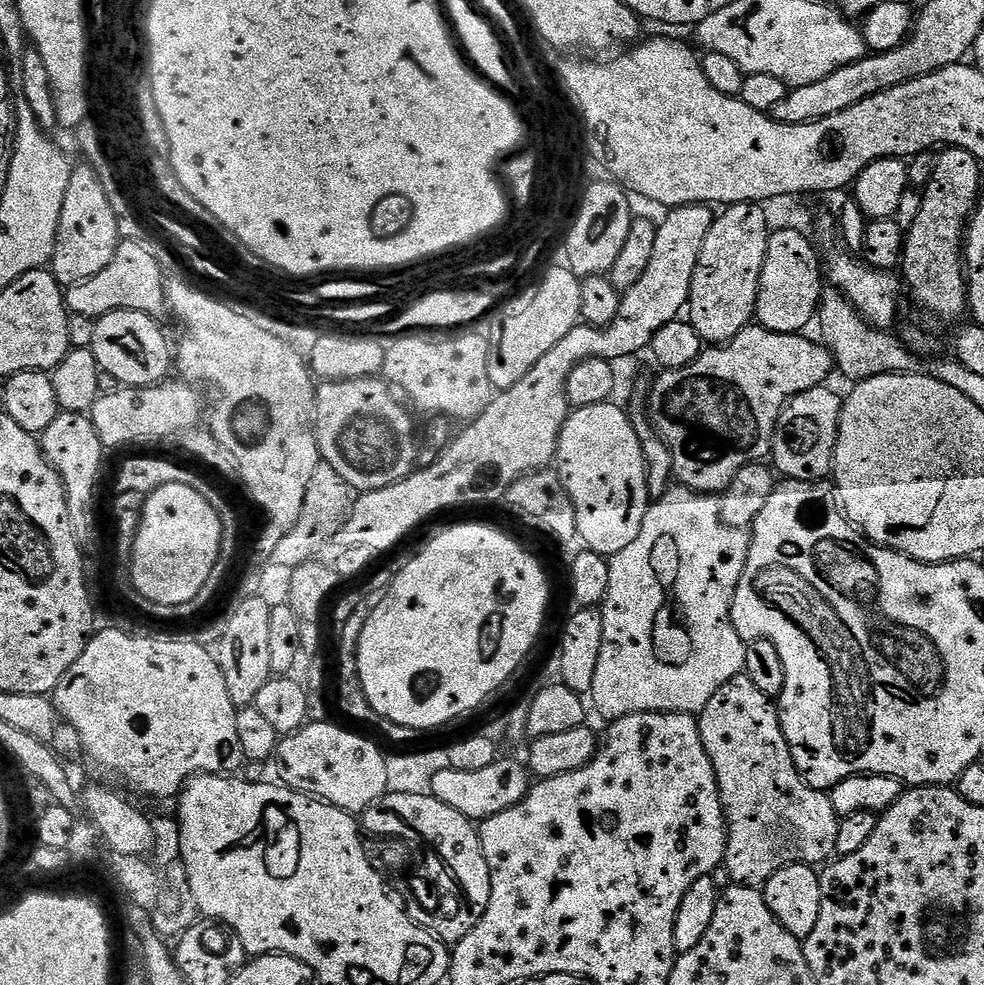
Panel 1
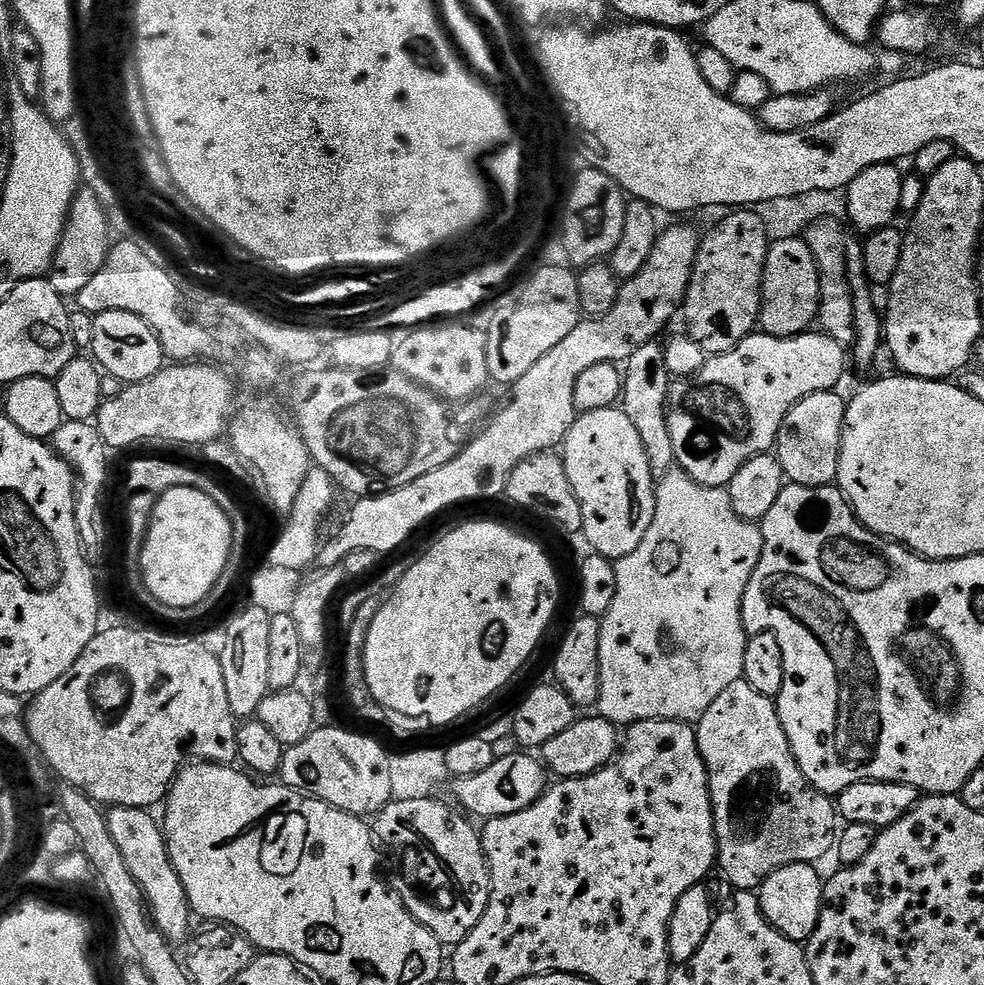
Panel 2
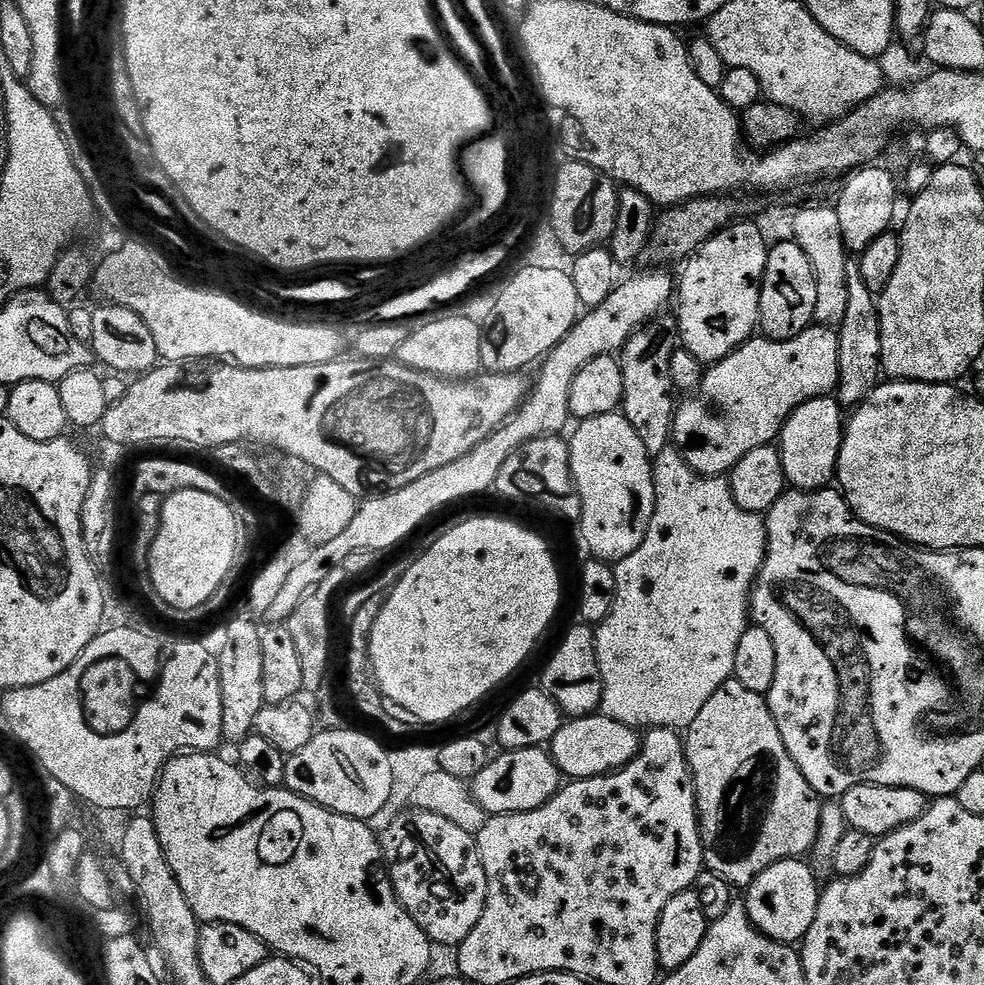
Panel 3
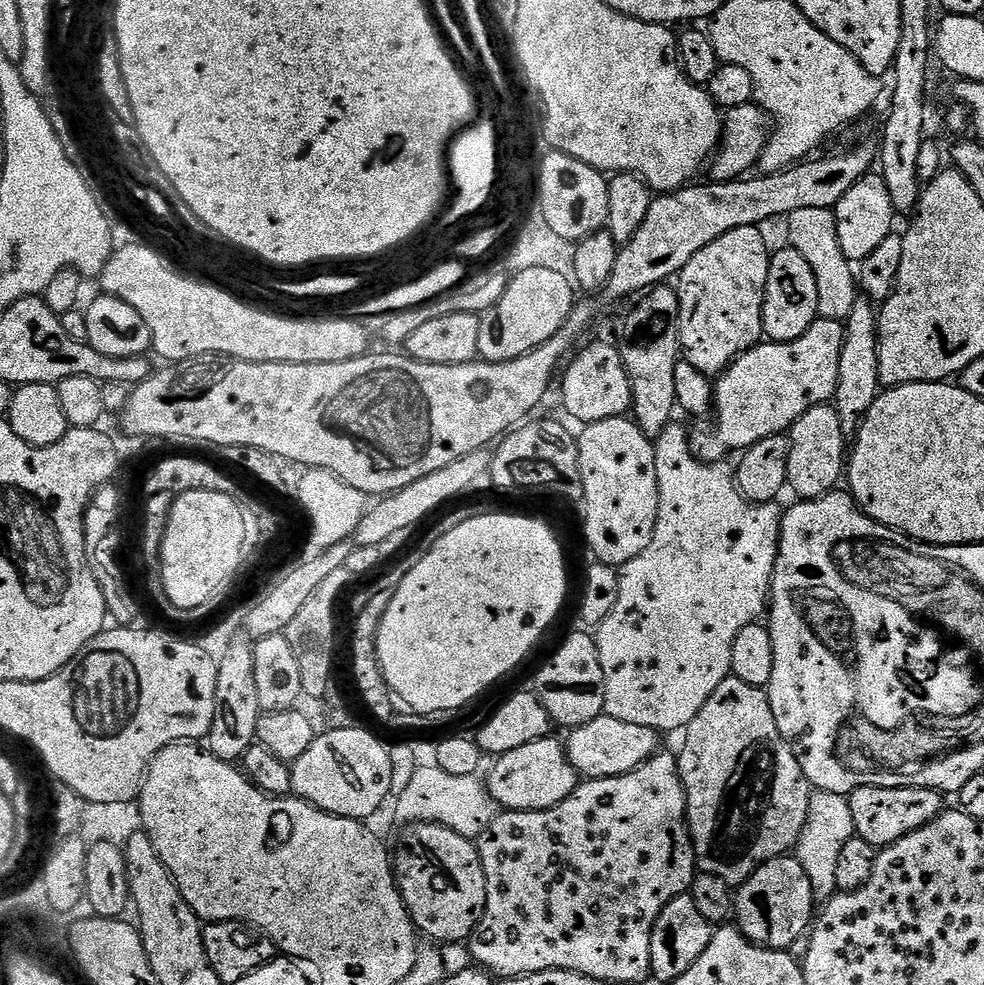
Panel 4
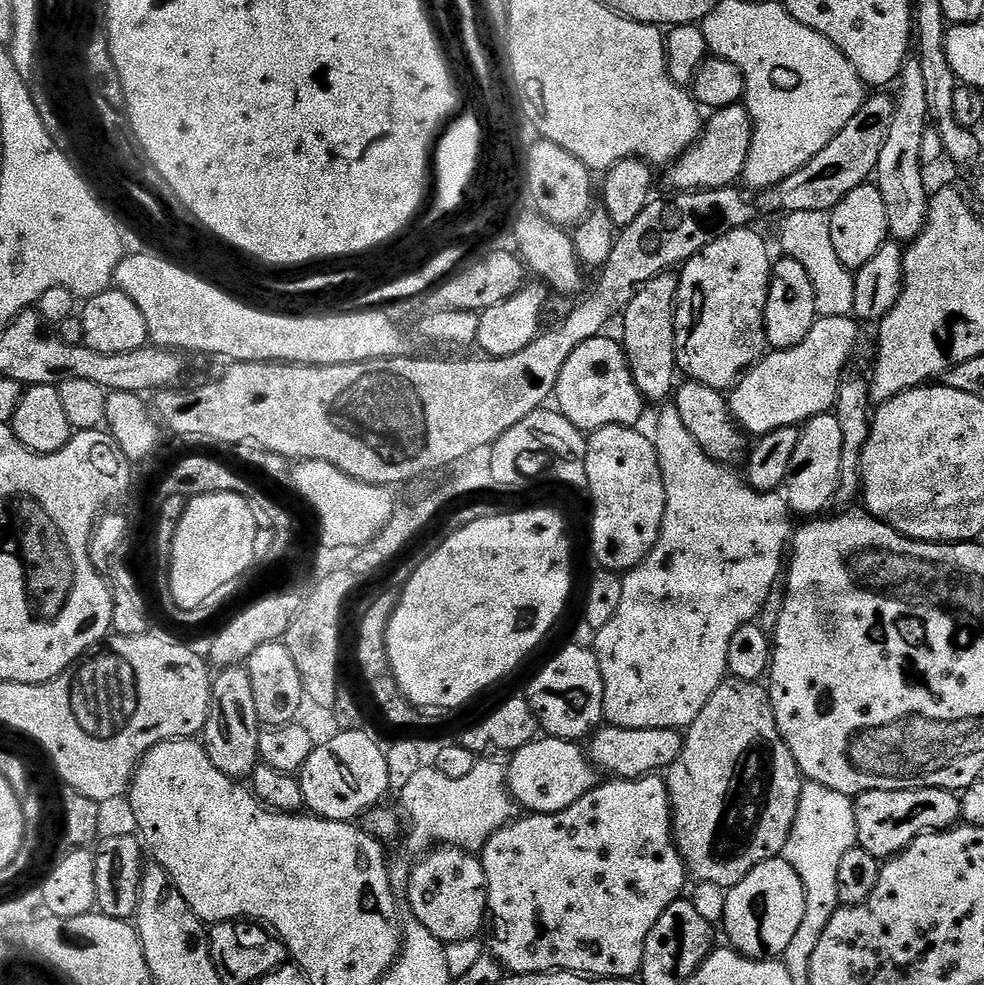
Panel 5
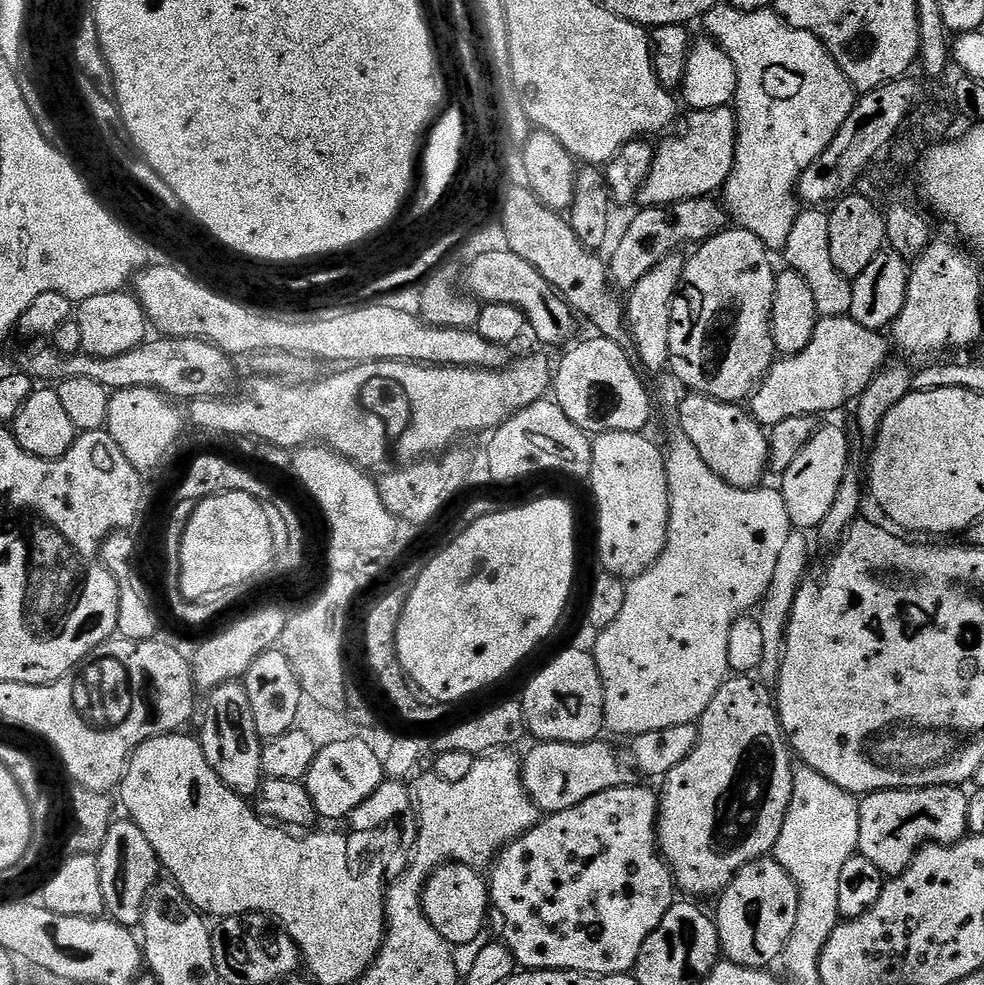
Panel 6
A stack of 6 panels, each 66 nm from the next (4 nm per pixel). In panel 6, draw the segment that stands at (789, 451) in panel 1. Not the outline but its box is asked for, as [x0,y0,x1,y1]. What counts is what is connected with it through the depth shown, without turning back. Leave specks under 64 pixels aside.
[779,427,848,529]

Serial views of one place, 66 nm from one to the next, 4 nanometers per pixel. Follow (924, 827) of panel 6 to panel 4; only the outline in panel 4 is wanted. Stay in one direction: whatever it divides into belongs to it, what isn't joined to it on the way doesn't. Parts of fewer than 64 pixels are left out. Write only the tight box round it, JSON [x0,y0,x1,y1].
[848,788,945,850]

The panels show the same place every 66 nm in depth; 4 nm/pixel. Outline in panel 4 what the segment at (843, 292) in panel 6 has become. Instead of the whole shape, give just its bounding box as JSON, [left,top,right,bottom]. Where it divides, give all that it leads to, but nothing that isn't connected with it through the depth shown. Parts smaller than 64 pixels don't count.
[786,208,858,320]

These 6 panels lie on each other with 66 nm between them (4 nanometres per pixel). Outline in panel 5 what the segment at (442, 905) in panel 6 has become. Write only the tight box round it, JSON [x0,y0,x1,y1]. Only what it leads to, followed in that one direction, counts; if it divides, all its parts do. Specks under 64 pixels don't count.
[406,846,490,946]

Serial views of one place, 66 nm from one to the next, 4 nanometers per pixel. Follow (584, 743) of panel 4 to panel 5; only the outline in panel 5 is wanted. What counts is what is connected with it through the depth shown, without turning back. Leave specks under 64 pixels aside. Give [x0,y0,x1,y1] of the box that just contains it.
[586,726,683,780]

